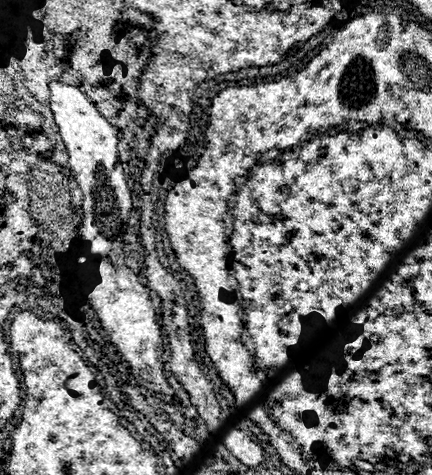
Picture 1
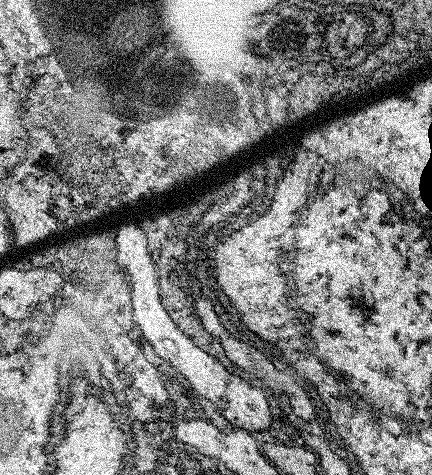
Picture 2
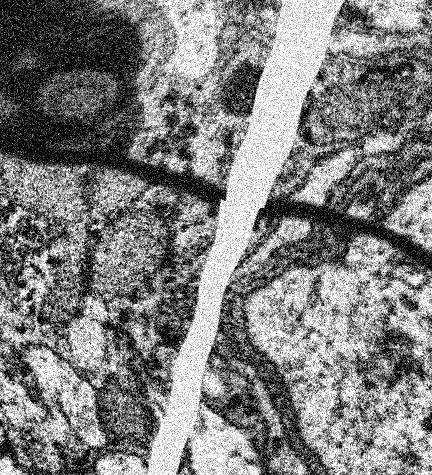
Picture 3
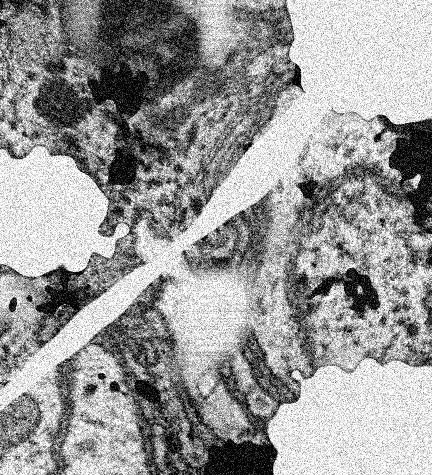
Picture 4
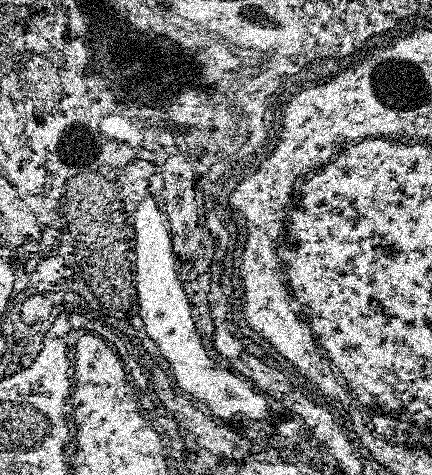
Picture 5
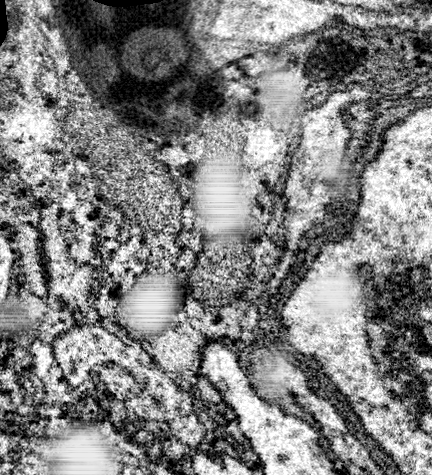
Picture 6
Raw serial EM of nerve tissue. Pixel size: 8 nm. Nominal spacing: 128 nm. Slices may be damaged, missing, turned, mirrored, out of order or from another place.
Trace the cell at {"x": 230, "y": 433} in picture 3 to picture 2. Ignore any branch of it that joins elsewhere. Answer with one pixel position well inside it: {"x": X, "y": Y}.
{"x": 241, "y": 403}

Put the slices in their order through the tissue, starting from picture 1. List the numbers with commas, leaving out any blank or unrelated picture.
1, 5, 4, 2, 6, 3

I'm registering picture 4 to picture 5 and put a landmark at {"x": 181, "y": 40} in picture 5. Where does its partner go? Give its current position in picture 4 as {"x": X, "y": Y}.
{"x": 185, "y": 8}

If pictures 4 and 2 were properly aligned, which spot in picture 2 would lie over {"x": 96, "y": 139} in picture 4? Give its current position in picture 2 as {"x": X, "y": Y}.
{"x": 91, "y": 168}

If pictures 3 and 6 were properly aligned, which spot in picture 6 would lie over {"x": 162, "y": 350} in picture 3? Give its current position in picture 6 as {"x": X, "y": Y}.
{"x": 258, "y": 359}

